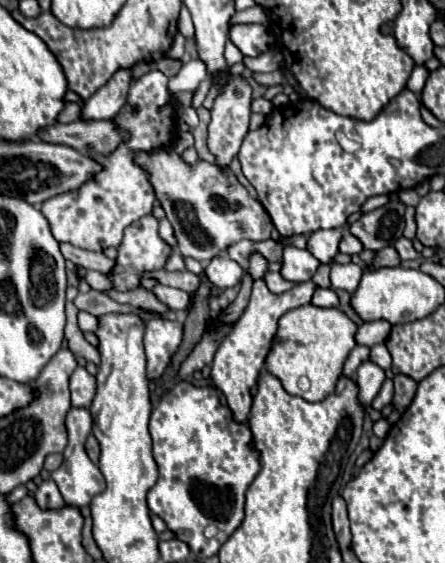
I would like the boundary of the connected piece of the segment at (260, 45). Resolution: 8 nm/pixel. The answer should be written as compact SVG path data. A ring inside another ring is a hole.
M235 24L229 28L229 40L245 56L259 56L263 52L269 52L273 46L267 28L261 24Z

